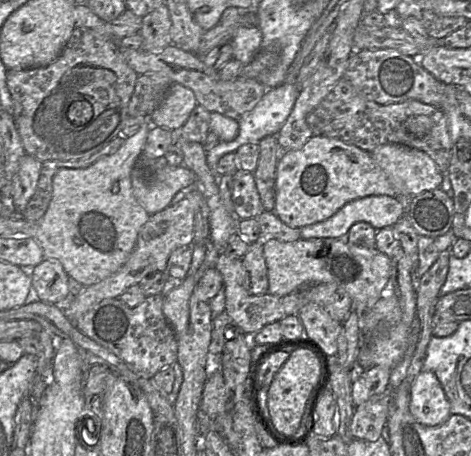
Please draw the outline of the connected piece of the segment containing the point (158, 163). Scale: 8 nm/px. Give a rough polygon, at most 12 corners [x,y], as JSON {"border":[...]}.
{"border":[[164,156],[136,160],[135,199],[150,215],[194,187],[195,174]]}

